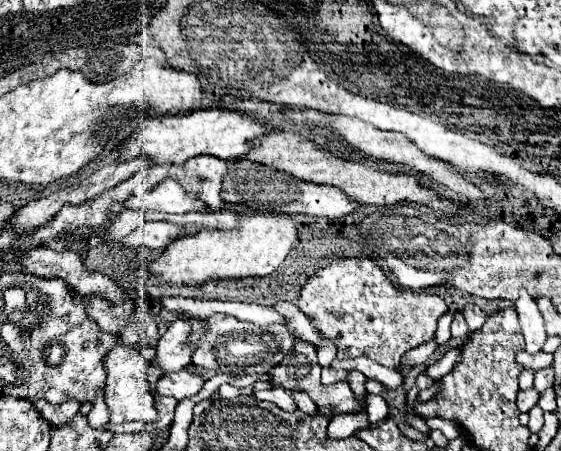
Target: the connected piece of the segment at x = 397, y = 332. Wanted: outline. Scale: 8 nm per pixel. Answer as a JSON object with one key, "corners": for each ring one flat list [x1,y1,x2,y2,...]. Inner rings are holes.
{"corners":[[338,257,332,259,326,267,320,267,310,275,296,299,296,307,310,319,310,323,320,331,322,337,330,339,338,347,338,359,352,357,370,357,372,361,394,369,400,363,400,357,428,339,436,331,436,321,448,311,442,297,426,291,402,291,384,275,382,267,366,257]]}

